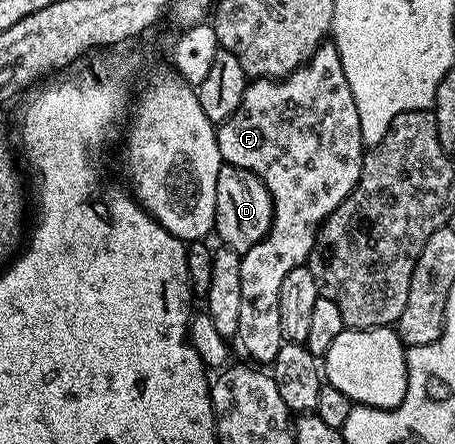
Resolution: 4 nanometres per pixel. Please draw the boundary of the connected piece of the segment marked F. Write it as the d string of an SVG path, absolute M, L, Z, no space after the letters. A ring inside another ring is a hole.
M329 40L322 42L320 48L298 70L291 72L285 78L276 80L272 78L252 79L245 87L239 108L235 108L235 112L227 121L216 127L216 132L222 163L238 166L244 170L249 170L255 176L259 176L259 180L263 180L267 192L273 198L273 223L267 236L263 240L259 240L259 244L252 246L246 254L241 255L239 280L243 283L243 305L239 307L239 328L236 337L236 341L241 342L242 348L254 358L254 360L252 359L254 363L271 364L275 360L275 356L279 356L279 348L283 341L279 328L279 288L283 284L283 279L287 277L287 272L291 272L291 268L299 268L308 263L309 253L315 244L319 228L325 223L327 216L331 216L331 212L335 212L335 208L339 208L339 204L343 204L346 196L356 188L361 175L361 162L365 159L367 147L362 142L359 132L359 111L355 108L355 96L351 96L351 84L347 84L347 72L343 72L343 60L339 60L336 46Z

